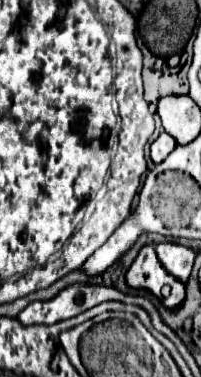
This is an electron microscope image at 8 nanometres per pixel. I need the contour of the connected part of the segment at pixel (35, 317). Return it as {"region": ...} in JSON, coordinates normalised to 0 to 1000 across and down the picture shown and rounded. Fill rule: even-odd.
{"region":[[[368,753],[368,759],[338,759],[338,764],[318,764],[279,790],[259,790],[259,796],[239,796],[239,801],[159,801],[159,806],[139,806],[139,812],[90,833],[90,849],[100,849],[100,859],[279,859],[279,854],[299,854],[299,849],[368,844],[368,838],[428,828],[438,817],[468,817],[478,806],[507,806],[507,801],[537,801],[537,796],[587,796],[587,801],[617,801],[617,806],[706,812],[706,817],[736,828],[736,838],[746,838],[746,849],[756,849],[756,865],[766,865],[786,881],[806,881],[816,891],[856,897],[846,870],[796,849],[786,822],[756,812],[746,796],[697,790],[697,785],[627,785],[627,780],[587,775],[577,764],[527,764],[527,759],[438,759],[438,753]]]}

